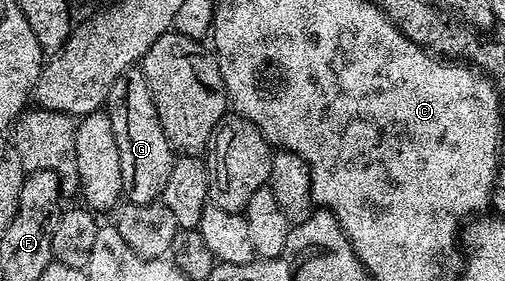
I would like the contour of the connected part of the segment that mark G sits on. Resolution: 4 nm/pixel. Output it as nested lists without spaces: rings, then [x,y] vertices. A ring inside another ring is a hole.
[[[134,67],[123,71],[109,92],[107,112],[111,119],[111,127],[115,127],[115,143],[119,143],[119,167],[123,171],[122,194],[132,203],[147,203],[158,200],[171,175],[171,167],[175,160],[175,150],[170,145],[167,135],[163,135],[163,127],[159,123],[159,115],[155,111],[155,99],[151,99],[151,87],[147,87],[147,79],[140,68]]]

